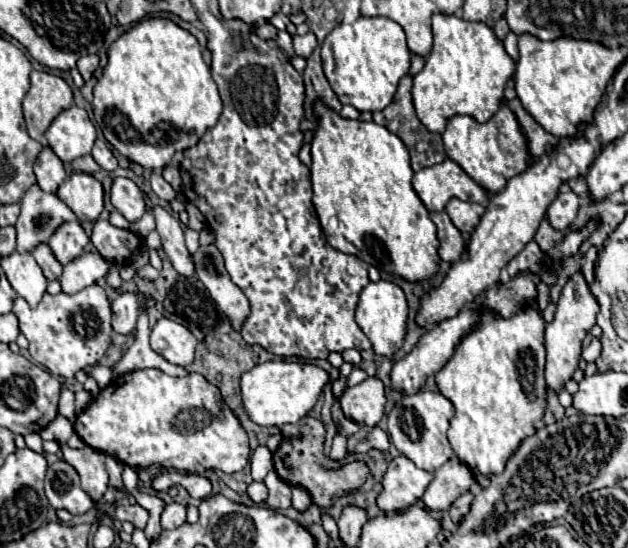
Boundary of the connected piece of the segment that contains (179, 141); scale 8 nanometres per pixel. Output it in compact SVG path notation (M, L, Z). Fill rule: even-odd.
M162 18L138 22L136 26L132 26L124 36L120 36L120 38L110 46L108 64L106 64L106 68L104 68L102 78L98 80L98 84L96 84L96 88L94 88L94 104L92 104L92 106L94 106L94 120L96 120L96 124L102 128L104 138L106 138L122 156L126 156L130 162L136 162L136 164L140 164L142 168L148 168L148 170L162 170L164 166L170 164L174 152L178 152L178 150L188 150L188 148L196 146L196 142L204 136L204 132L218 122L220 112L222 112L222 100L220 100L220 96L218 96L216 84L212 82L210 68L208 68L206 62L202 60L202 52L200 52L198 40L196 40L190 32L182 30L180 26L176 26L174 22L162 20Z

